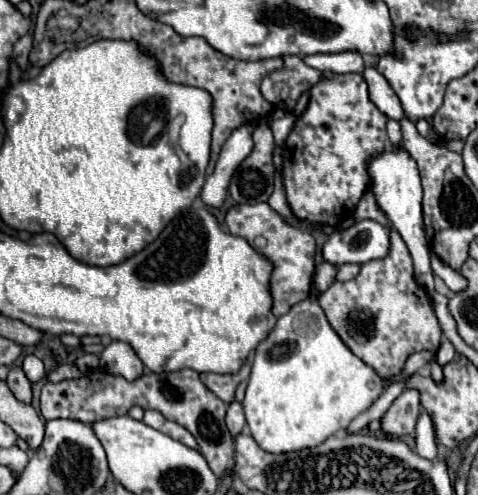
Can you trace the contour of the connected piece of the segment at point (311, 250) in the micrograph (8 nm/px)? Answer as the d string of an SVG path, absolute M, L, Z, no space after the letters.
M269 204L233 206L227 212L225 222L233 236L245 238L255 250L259 248L259 252L263 252L273 262L275 270L273 270L273 280L271 280L271 292L273 292L273 304L275 304L273 312L277 316L287 314L295 304L303 302L309 296L311 280L315 272L315 254L317 254L315 238L309 232L303 232L283 222L283 218L275 214L269 208Z

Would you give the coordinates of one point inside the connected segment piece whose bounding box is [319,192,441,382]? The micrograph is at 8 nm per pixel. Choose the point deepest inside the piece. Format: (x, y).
(381, 315)

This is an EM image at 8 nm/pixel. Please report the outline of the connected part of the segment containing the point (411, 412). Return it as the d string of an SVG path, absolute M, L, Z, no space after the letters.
M409 388L405 390L389 408L389 412L381 420L381 428L389 436L405 436L415 430L417 418L421 414L421 398L419 390Z

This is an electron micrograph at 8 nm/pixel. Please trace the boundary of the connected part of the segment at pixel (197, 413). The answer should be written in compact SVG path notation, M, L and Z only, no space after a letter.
M93 370L83 374L75 380L61 380L61 382L45 382L41 390L41 416L45 420L69 418L81 422L95 422L103 418L123 416L133 406L141 406L143 410L157 410L167 420L173 420L185 426L195 440L199 442L201 454L207 458L213 474L221 478L227 470L233 468L233 438L225 426L225 412L227 404L217 398L209 388L201 382L199 374L193 370L177 370L177 372L145 372L137 380L129 382L123 376L109 374L105 370Z

